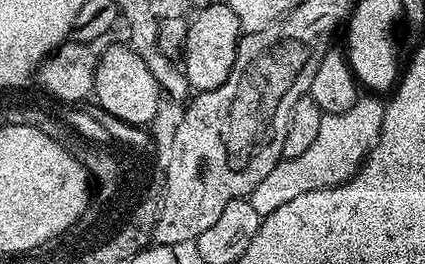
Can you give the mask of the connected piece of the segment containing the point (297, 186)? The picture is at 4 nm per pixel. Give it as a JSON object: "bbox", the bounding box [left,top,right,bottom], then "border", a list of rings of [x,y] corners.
{"bbox":[276,96,386,204],"border":[[[362,96],[356,104],[352,104],[352,108],[348,108],[348,112],[323,114],[316,141],[301,156],[283,158],[279,162],[276,171],[277,204],[288,204],[288,200],[296,200],[296,196],[304,196],[304,192],[339,186],[358,173],[358,169],[362,167],[382,134],[386,102],[378,98],[381,97]]]}

